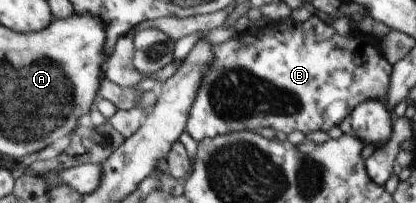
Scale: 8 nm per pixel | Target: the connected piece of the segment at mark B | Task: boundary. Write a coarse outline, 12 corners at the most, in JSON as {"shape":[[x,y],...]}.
{"shape":[[291,21],[219,45],[185,127],[305,135],[387,97],[373,37]]}

